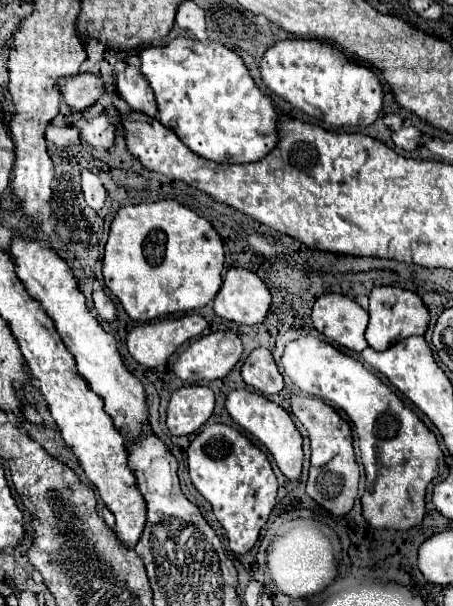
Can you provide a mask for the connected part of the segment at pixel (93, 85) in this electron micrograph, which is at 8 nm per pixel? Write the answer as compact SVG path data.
M76 74L56 82L62 100L76 112L86 110L104 94L104 82L92 74Z

